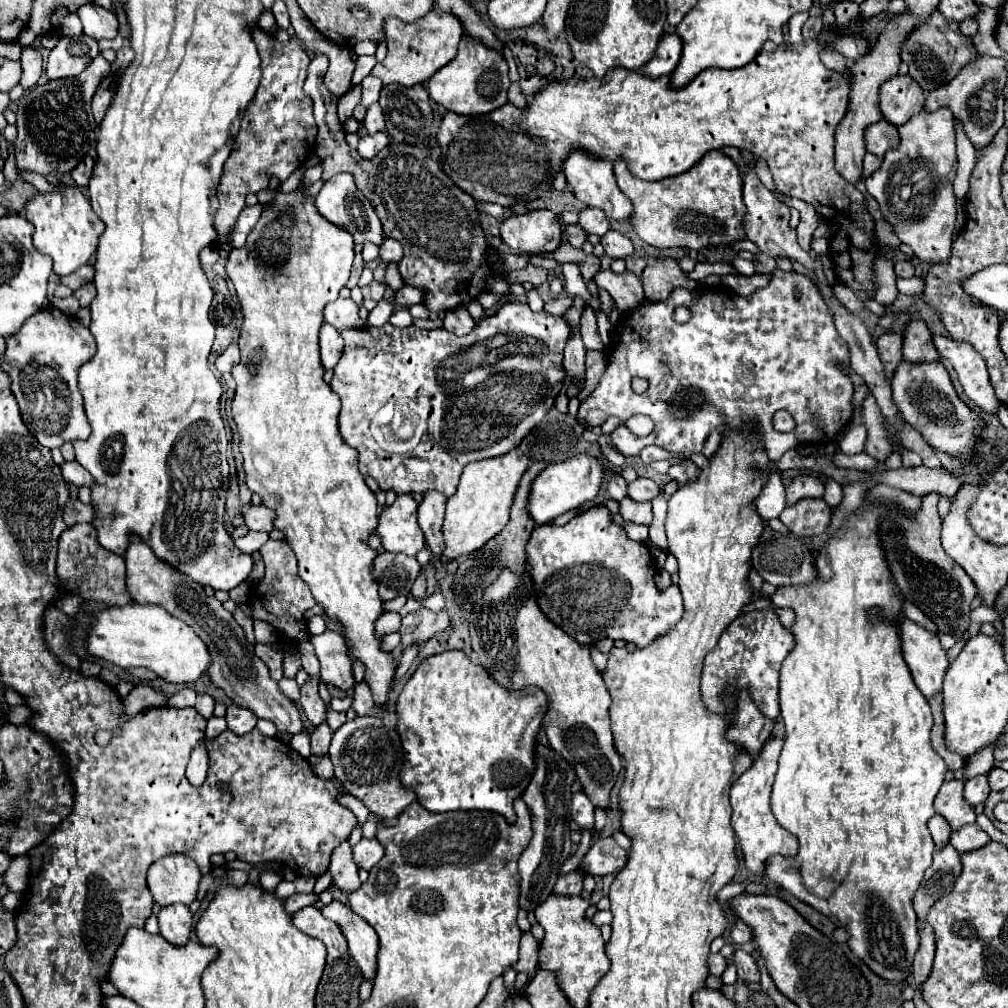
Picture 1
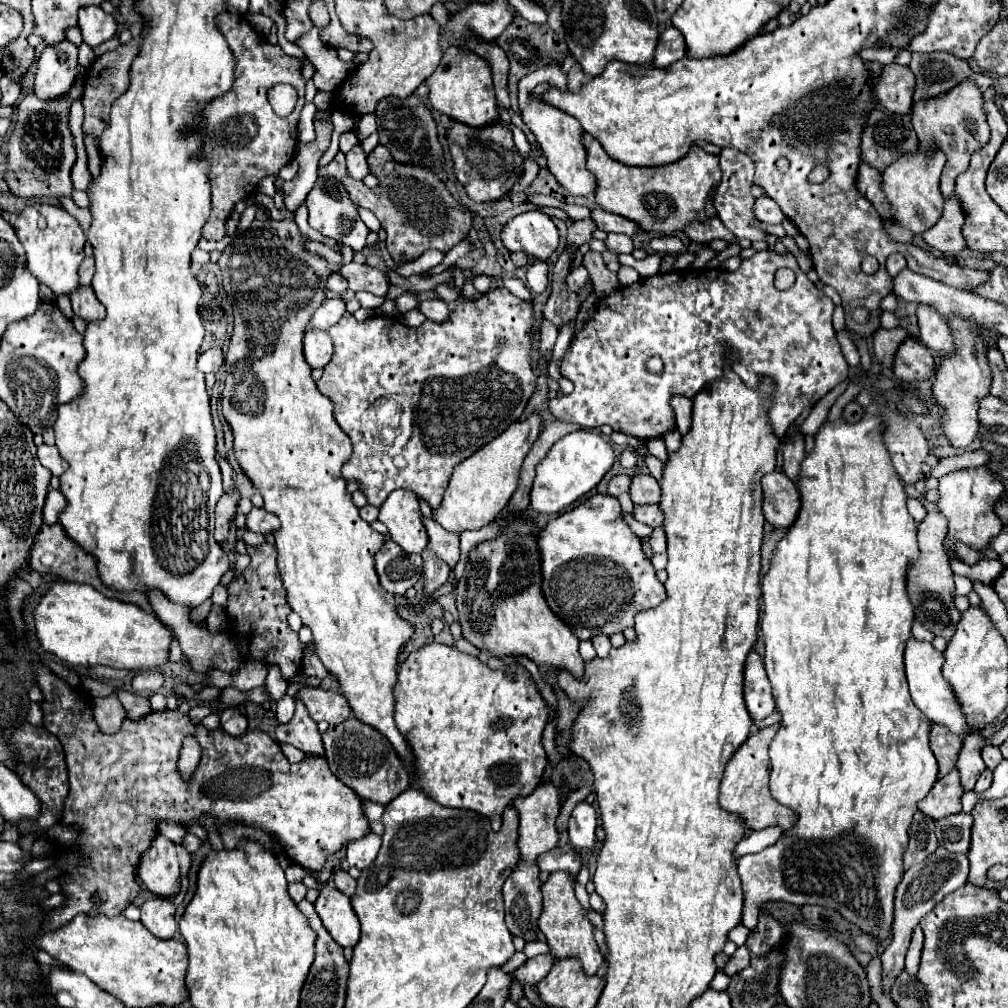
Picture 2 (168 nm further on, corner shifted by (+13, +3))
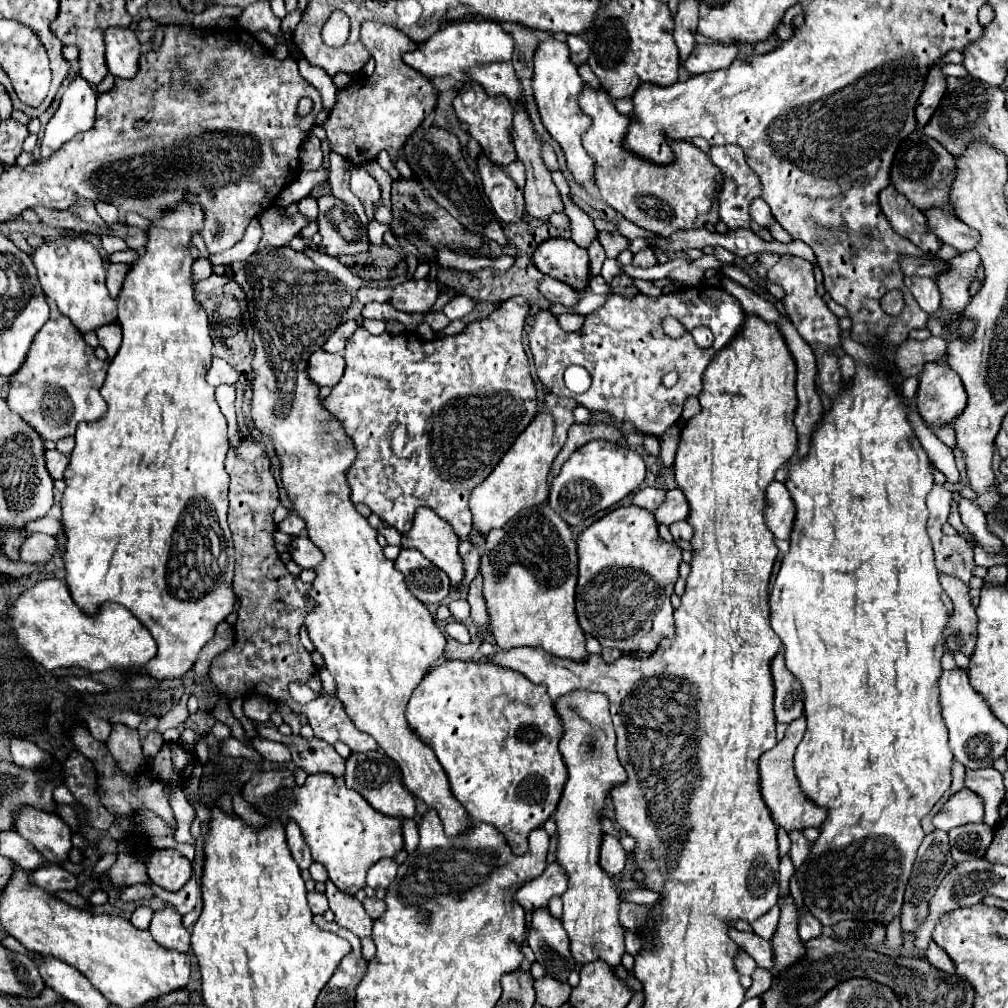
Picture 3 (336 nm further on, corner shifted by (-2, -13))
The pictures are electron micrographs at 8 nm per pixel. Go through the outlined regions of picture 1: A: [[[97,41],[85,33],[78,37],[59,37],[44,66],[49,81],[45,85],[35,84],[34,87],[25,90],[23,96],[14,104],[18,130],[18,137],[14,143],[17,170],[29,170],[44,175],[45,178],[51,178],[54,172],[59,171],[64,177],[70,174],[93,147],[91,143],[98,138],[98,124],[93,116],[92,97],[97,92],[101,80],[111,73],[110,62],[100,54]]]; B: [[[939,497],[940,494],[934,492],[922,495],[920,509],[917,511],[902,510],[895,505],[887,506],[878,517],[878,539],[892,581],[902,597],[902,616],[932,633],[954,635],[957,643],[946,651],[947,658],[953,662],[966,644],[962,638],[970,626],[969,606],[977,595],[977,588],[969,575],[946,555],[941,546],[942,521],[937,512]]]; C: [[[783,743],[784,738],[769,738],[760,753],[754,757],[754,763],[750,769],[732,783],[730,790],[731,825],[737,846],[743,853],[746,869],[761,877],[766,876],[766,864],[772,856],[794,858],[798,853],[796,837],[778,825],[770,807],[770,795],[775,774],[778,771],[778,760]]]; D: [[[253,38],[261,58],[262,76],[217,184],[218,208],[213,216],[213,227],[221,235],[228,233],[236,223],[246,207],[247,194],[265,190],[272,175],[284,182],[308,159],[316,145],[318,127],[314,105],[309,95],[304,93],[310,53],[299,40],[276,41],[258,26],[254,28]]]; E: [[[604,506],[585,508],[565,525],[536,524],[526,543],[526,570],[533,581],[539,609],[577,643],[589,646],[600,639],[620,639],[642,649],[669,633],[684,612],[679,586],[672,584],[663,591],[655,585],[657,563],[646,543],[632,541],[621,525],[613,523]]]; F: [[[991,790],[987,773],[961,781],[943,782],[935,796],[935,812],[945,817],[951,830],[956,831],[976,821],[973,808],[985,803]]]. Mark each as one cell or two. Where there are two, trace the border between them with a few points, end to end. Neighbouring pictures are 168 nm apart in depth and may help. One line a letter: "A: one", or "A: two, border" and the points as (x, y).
A: two, border (99, 55), (79, 74), (49, 80)
B: two, border (902, 598), (904, 597), (912, 602), (924, 613), (934, 623), (938, 632)
C: one
D: one
E: one
F: two, border (965, 780), (962, 796), (973, 807)

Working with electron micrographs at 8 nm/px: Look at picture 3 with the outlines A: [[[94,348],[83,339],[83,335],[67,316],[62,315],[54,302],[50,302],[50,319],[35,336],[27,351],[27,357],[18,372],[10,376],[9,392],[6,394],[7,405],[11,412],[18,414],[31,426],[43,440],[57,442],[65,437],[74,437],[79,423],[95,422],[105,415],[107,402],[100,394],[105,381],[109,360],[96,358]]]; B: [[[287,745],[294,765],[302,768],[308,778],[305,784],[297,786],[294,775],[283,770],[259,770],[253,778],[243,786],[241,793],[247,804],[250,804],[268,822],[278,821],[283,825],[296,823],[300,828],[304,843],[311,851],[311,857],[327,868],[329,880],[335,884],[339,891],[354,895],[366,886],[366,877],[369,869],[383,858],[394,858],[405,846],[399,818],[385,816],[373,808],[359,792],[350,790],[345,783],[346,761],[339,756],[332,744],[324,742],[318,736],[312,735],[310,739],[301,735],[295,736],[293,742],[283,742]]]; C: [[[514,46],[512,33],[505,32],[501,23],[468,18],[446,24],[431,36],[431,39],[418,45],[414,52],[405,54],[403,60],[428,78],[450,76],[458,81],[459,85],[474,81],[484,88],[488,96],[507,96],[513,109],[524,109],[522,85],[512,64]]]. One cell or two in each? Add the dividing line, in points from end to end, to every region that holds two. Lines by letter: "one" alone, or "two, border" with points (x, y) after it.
A: one
B: two, border (309, 775), (323, 771), (343, 776)
C: one

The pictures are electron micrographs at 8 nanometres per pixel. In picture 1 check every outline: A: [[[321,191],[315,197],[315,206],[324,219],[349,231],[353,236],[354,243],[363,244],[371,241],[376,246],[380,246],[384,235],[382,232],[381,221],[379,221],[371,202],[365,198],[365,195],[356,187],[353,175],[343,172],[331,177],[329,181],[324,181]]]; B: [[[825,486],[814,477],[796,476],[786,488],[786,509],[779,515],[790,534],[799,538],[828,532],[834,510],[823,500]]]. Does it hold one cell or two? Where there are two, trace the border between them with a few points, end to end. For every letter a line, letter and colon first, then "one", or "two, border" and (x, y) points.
A: one
B: two, border (822, 498), (801, 498), (786, 507)

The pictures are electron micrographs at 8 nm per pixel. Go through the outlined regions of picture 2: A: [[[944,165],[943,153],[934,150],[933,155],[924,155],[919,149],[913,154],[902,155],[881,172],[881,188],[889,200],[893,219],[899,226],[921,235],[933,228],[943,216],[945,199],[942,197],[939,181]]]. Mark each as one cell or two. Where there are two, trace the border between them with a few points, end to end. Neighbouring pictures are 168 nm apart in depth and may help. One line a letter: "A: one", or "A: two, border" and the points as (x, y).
A: one

